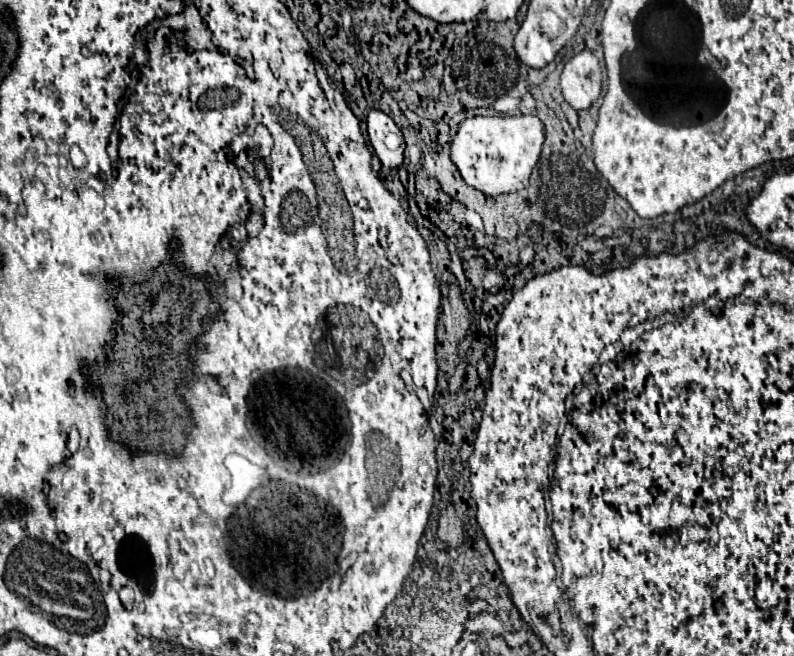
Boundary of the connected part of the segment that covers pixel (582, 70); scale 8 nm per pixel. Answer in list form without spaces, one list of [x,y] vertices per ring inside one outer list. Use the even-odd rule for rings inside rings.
[[[584,50],[566,62],[562,72],[562,96],[574,110],[590,108],[602,92],[602,70],[598,58]]]

